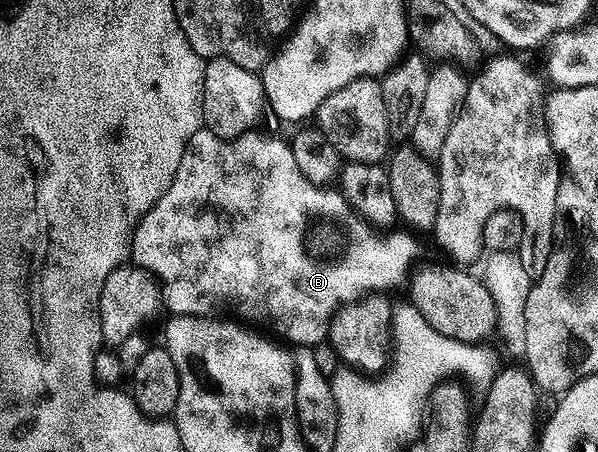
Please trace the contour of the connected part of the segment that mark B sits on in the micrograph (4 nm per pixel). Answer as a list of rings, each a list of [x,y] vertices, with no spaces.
[[[199,129],[188,141],[184,149],[184,157],[180,157],[180,169],[176,169],[176,177],[172,177],[172,185],[168,185],[164,197],[160,197],[160,201],[156,201],[156,205],[152,205],[152,209],[148,209],[146,216],[136,225],[130,242],[130,259],[133,266],[143,267],[168,288],[168,311],[170,307],[171,316],[237,317],[247,324],[257,325],[259,328],[267,327],[267,329],[262,328],[267,332],[275,331],[270,333],[287,344],[313,348],[314,344],[323,342],[329,336],[330,321],[342,304],[353,303],[355,299],[361,299],[363,295],[389,292],[389,287],[394,287],[402,278],[402,282],[407,278],[408,272],[416,263],[413,239],[415,236],[409,230],[394,229],[385,234],[388,236],[382,240],[378,236],[381,234],[370,227],[366,220],[360,218],[354,212],[354,208],[348,205],[341,190],[312,185],[312,181],[308,181],[308,177],[300,173],[300,168],[296,166],[296,157],[292,157],[292,149],[285,138],[272,139],[268,135],[258,134],[247,133],[237,135],[234,139],[221,139],[213,135],[211,131]]]

